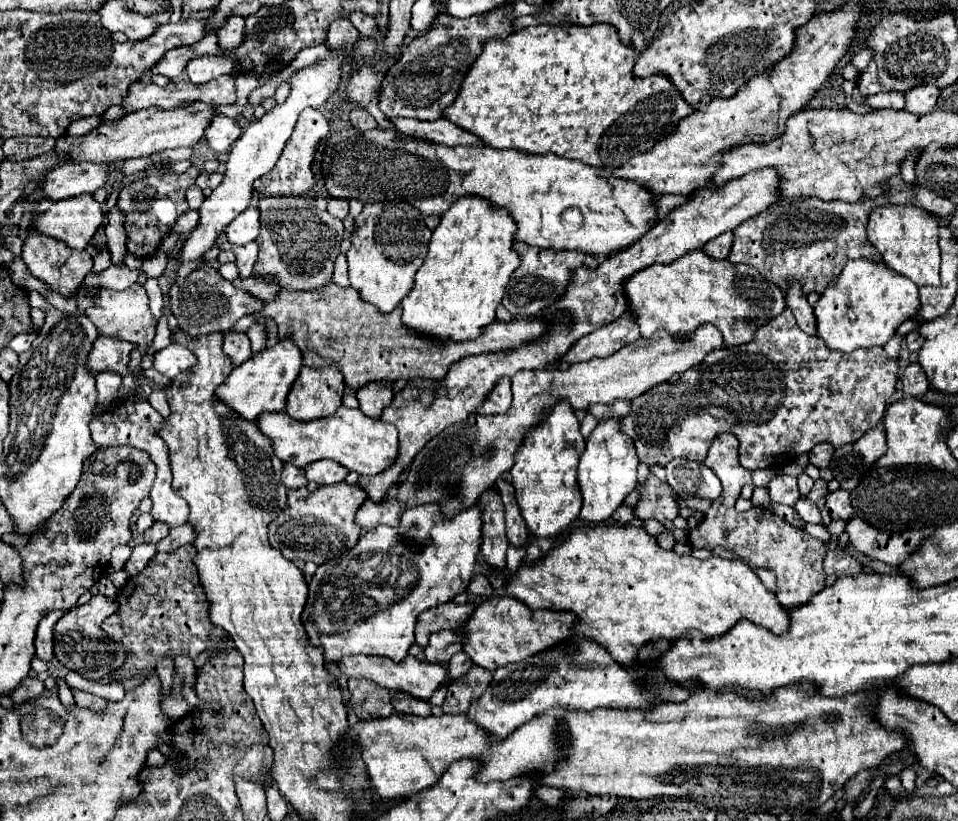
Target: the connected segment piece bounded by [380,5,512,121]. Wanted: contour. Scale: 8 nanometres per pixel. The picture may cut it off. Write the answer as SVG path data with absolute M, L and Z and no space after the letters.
M512 5L500 9L500 13L482 13L468 19L456 19L448 13L436 17L432 33L424 33L424 37L412 41L412 45L404 49L400 61L388 69L380 87L380 111L386 117L414 117L424 121L440 119L442 111L456 99L468 67L476 61L478 43L506 39L512 33L512 25L504 19L510 9Z

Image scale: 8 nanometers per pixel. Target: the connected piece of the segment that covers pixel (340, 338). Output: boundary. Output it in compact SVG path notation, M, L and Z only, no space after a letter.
M330 283L330 285L316 289L316 291L286 291L286 289L282 289L276 295L276 299L264 303L262 311L258 311L254 317L256 317L256 323L260 323L260 325L264 325L266 319L276 321L278 339L292 337L292 341L296 343L296 347L302 353L302 363L306 367L330 367L330 365L334 365L342 373L344 383L354 391L358 387L364 387L364 385L374 383L374 381L396 381L396 379L412 379L412 377L426 377L426 379L440 381L448 373L448 367L452 363L464 359L466 355L518 349L518 345L538 339L542 335L542 331L548 329L548 323L538 321L538 319L514 319L510 323L492 321L492 325L488 325L488 329L484 329L482 337L474 341L474 345L472 343L438 343L438 341L428 341L428 339L414 335L410 329L406 329L402 325L400 315L402 315L400 307L388 315L378 313L378 309L374 305L368 305L366 301L362 301L360 295L352 287L344 289L344 287L338 287L336 283Z

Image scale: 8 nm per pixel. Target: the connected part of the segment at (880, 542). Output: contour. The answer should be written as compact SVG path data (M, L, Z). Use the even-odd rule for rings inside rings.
M852 517L848 521L846 533L850 543L870 559L878 559L888 565L900 565L908 555L912 555L926 537L934 533L936 527L928 529L910 529L902 533L888 533L872 527L860 517Z

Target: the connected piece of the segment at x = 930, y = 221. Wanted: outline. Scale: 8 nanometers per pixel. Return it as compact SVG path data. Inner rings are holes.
M882 205L872 211L866 225L868 241L880 251L884 265L908 277L918 287L940 285L940 247L936 217L912 205Z

